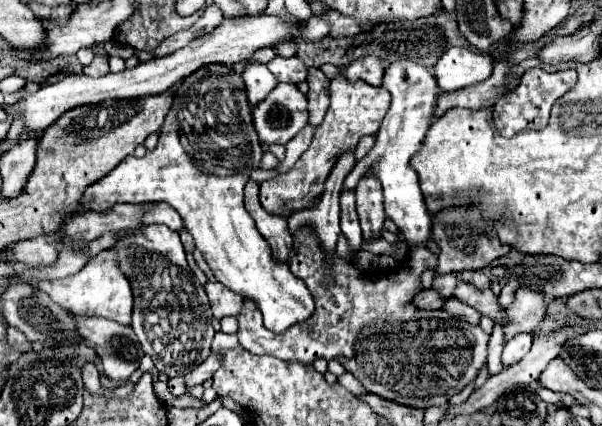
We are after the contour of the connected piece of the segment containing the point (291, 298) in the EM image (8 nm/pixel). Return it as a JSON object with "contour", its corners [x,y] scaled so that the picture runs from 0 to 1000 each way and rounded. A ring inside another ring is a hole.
{"contour":[[[342,153],[322,167],[319,176],[306,181],[299,195],[286,204],[289,242],[269,289],[262,312],[259,350],[246,354],[239,369],[213,364],[199,387],[193,387],[179,411],[163,420],[150,444],[143,444],[136,486],[150,481],[150,462],[156,462],[156,495],[176,495],[193,477],[279,477],[286,481],[299,509],[306,514],[309,538],[326,566],[326,585],[339,599],[342,617],[349,622],[359,655],[375,669],[382,683],[419,702],[435,744],[439,768],[452,782],[468,782],[478,768],[508,754],[522,735],[522,702],[508,669],[488,650],[478,622],[455,622],[449,603],[449,580],[442,575],[439,556],[429,547],[419,509],[405,491],[402,448],[415,406],[432,397],[435,383],[435,345],[429,317],[419,293],[419,256],[409,228],[409,200],[392,167],[382,167],[379,153]]]}

